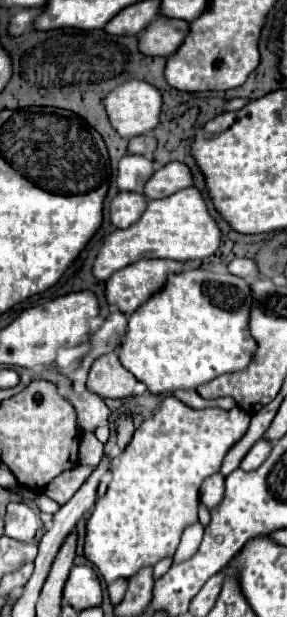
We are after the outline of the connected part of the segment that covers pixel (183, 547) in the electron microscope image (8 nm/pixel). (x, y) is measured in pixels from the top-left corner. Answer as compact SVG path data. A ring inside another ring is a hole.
M200 522L188 526L182 534L182 540L180 540L180 546L174 554L174 564L180 564L188 558L192 558L192 554L196 554L200 542L202 542L202 534L204 534L204 526Z

